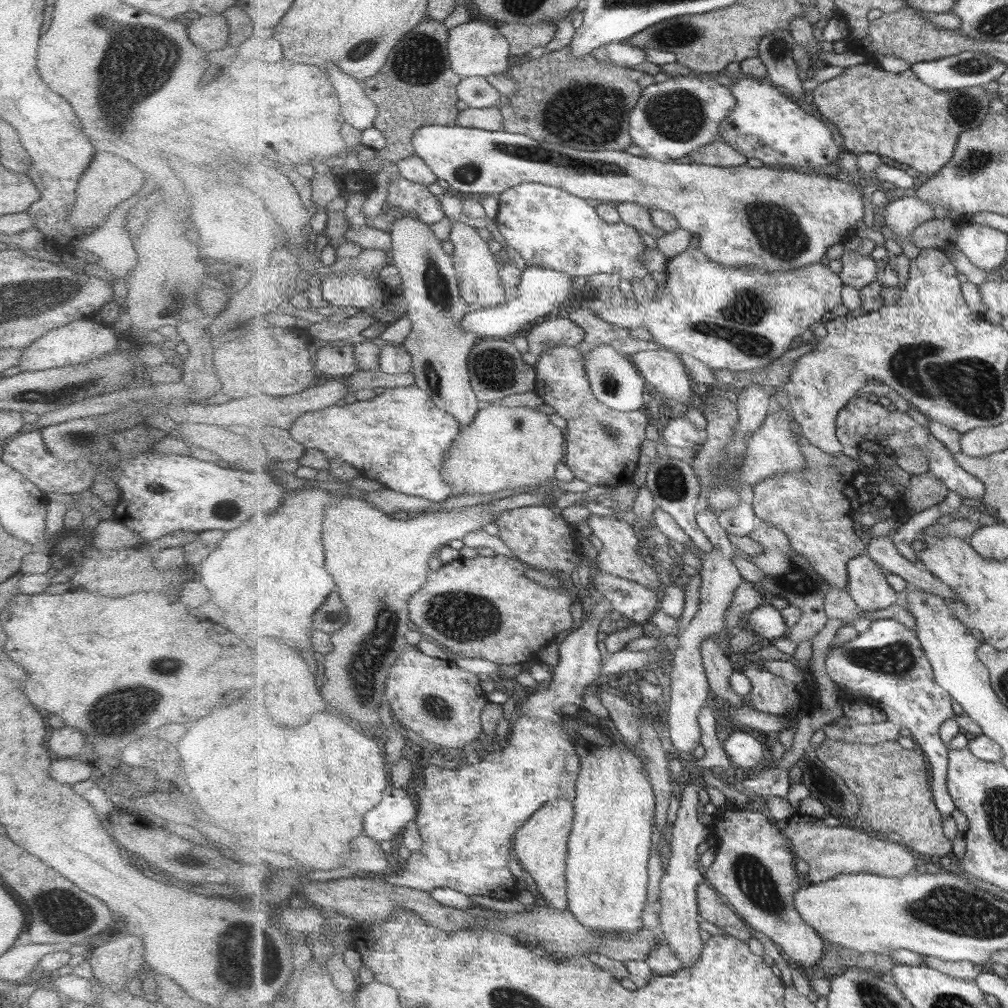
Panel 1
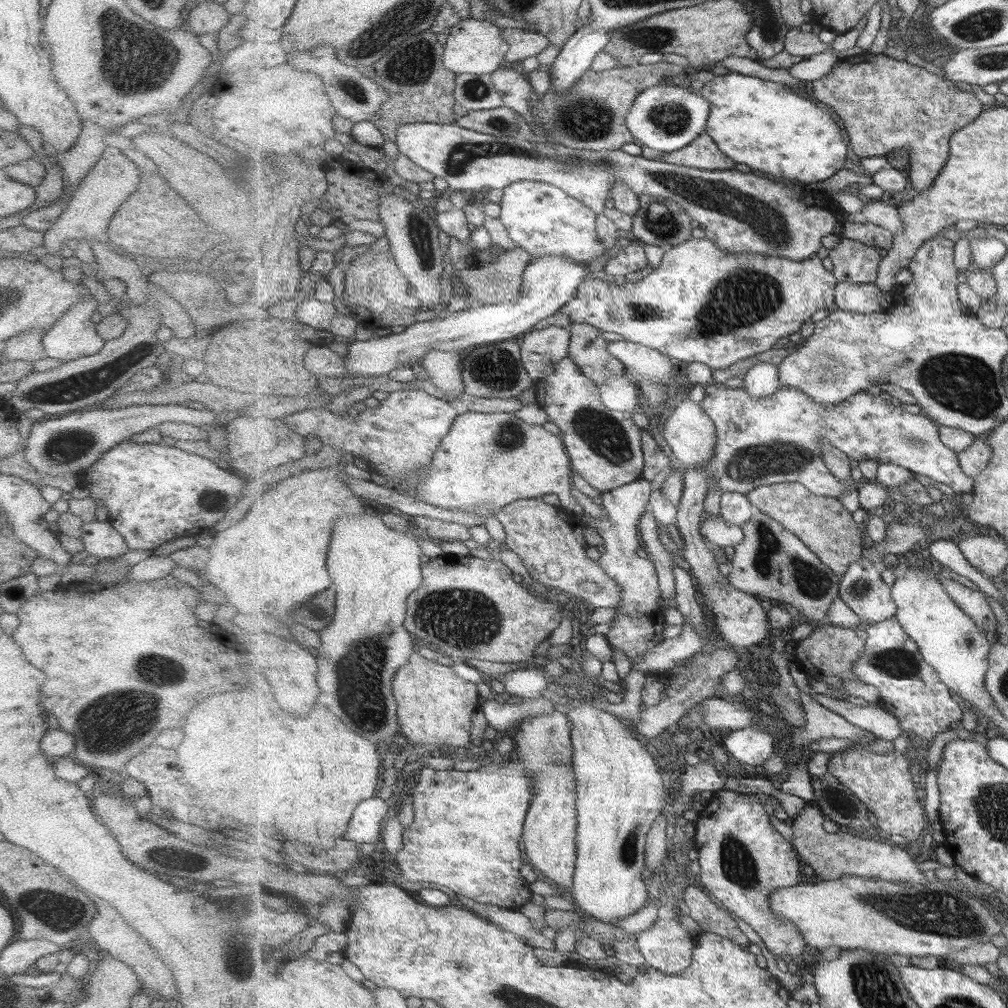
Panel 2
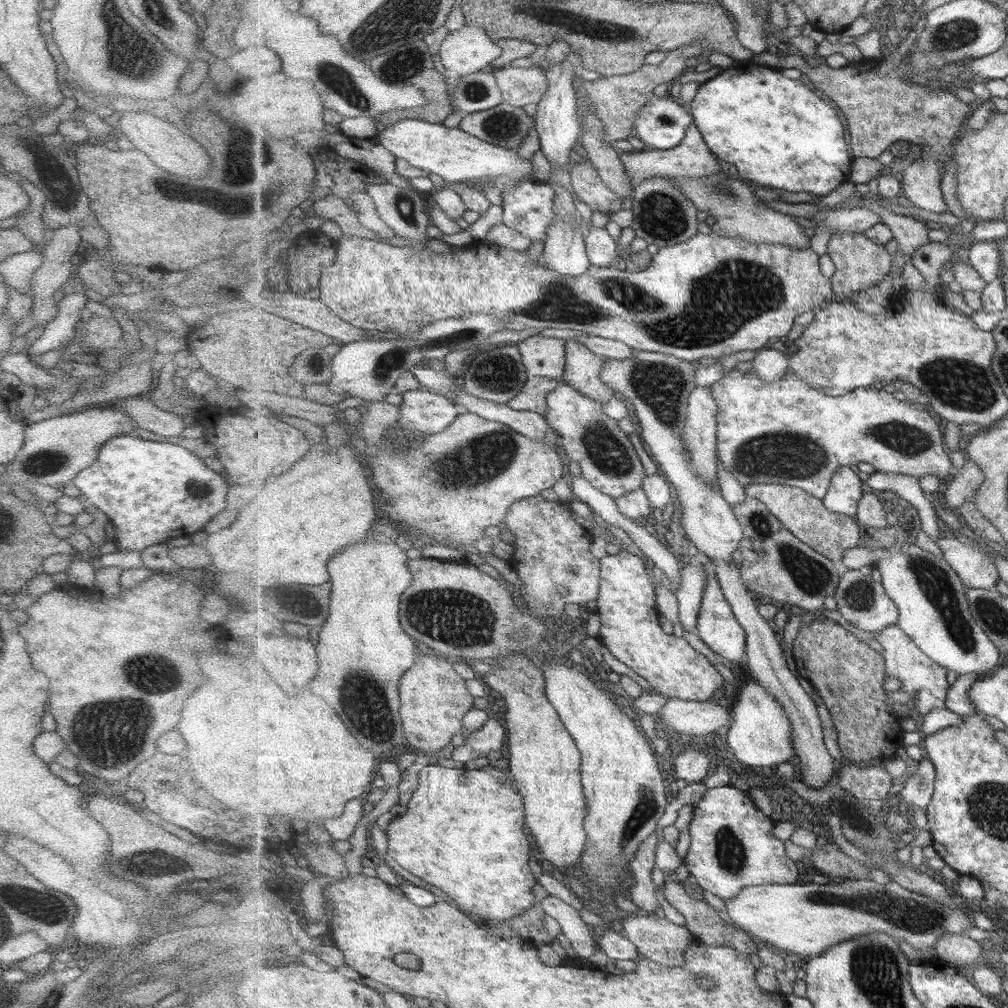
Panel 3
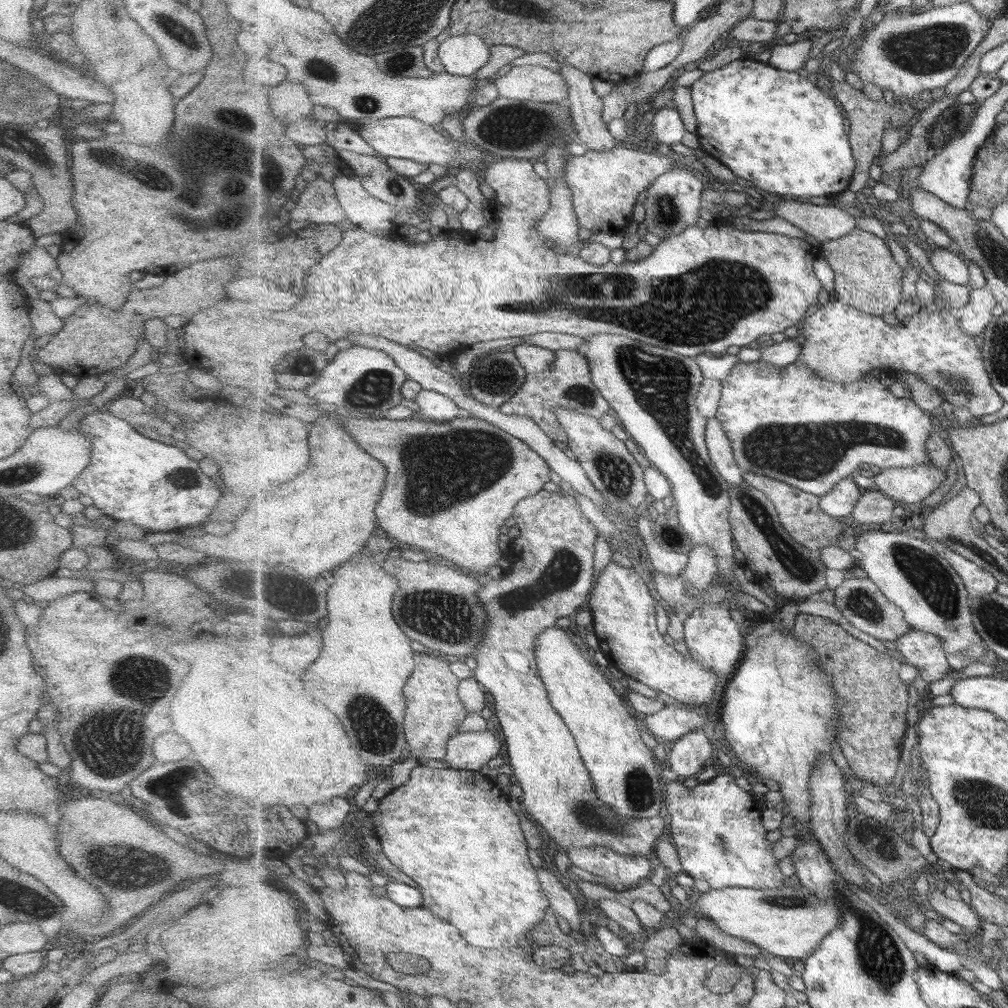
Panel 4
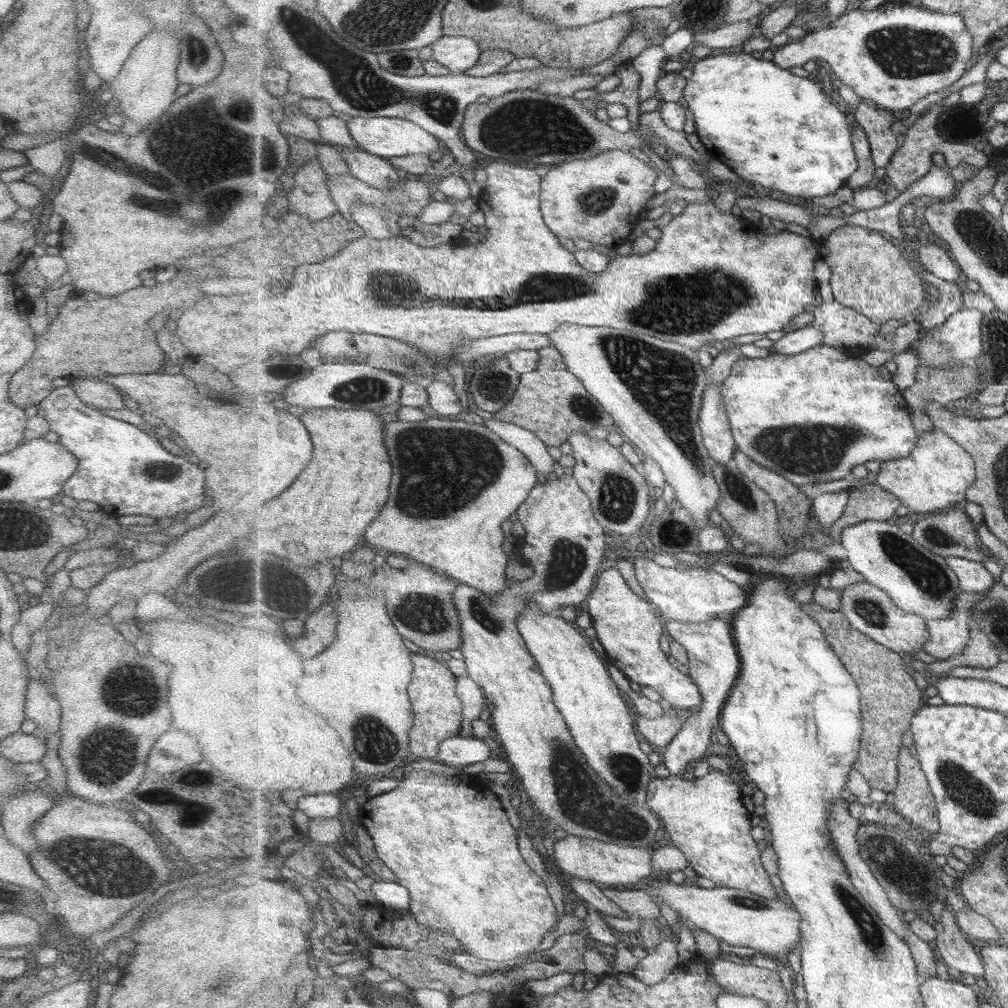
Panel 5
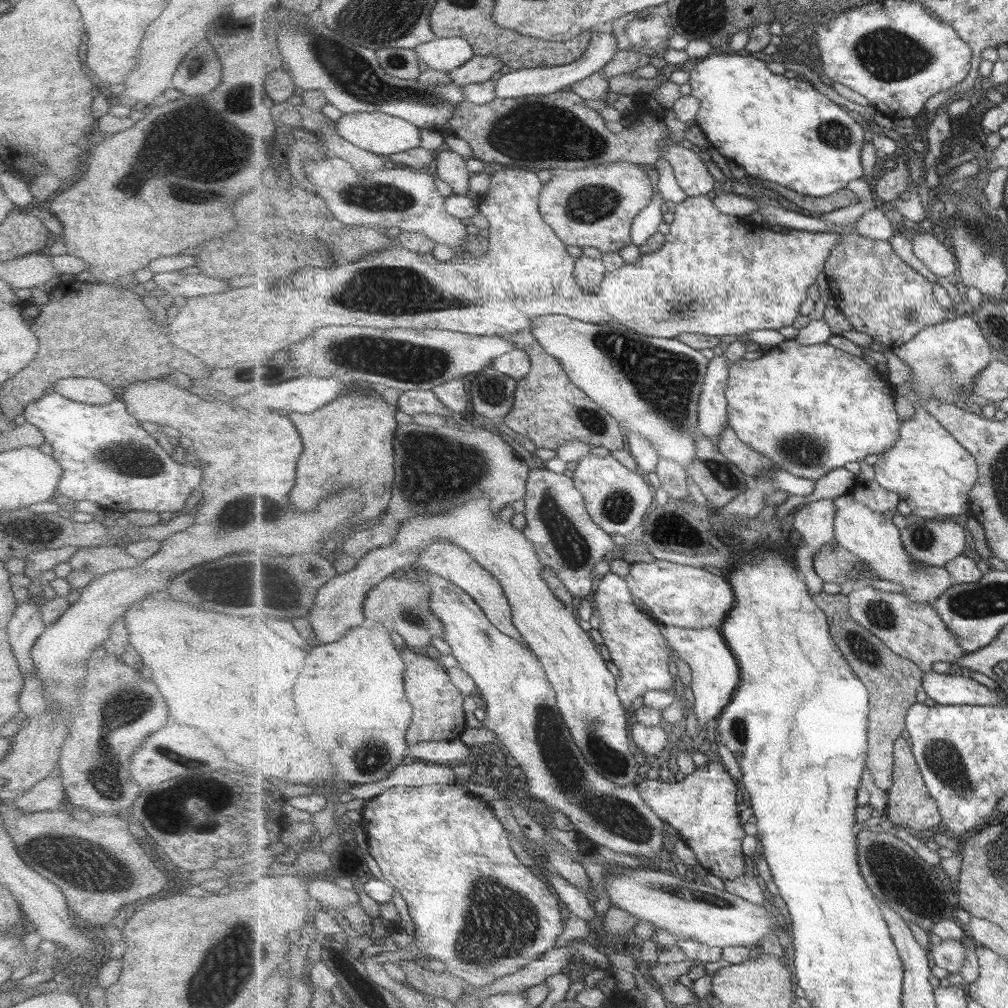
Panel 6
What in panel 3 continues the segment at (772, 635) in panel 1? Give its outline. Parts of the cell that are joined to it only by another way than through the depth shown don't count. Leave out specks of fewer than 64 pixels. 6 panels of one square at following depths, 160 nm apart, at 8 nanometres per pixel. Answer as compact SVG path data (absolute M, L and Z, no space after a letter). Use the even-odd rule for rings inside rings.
M789 368L786 375L781 380L769 382L763 380L755 372L739 372L734 369L725 375L725 378L719 380L710 387L713 396L717 399L718 411L718 454L721 460L728 466L730 471L734 472L735 478L747 486L748 484L784 484L785 486L805 489L809 494L816 496L822 501L828 495L829 487L832 486L833 477L836 472L844 466L857 466L859 462L868 462L876 471L892 472L893 474L908 474L909 476L936 476L945 478L951 474L954 466L951 464L951 458L943 448L943 425L942 421L928 408L917 410L910 401L899 401L892 393L885 392L879 387L856 388L853 392L842 394L841 396L831 396L813 388L808 382L805 382L793 369ZM709 570L708 572L708 585L699 614L696 634L713 653L717 654L718 658L722 657L727 661L739 662L746 656L748 648L747 633L737 621L737 617L733 613L732 604L729 604L714 570Z

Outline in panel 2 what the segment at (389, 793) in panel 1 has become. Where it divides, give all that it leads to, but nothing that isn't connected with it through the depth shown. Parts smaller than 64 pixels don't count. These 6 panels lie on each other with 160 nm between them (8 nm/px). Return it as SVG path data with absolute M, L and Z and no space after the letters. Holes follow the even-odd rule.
M377 796L373 798L368 798L365 802L356 808L356 811L353 813L352 819L349 821L348 829L344 834L344 838L347 840L352 840L357 844L375 844L379 842L379 838L383 832L383 824L389 816L389 808L393 805L390 804L390 807L387 806L387 802Z

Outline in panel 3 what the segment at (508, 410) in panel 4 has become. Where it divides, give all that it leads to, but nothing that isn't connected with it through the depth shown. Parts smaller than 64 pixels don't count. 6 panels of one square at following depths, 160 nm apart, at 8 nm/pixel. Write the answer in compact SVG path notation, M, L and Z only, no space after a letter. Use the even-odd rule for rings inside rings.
M578 340L566 343L566 371L563 381L575 390L603 405L616 397L616 394L602 381L602 368L605 358L596 355L589 347ZM529 376L523 390L507 406L517 411L538 412L543 416L548 413L548 394L557 390L560 381L554 378Z

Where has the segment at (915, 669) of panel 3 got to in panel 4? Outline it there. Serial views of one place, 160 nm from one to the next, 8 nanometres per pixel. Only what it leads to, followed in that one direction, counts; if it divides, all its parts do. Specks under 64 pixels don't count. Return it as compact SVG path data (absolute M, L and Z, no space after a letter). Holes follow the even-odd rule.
M911 630L895 642L895 647L905 658L905 663L921 670L921 677L928 684L942 680L951 671L945 642L935 634Z

